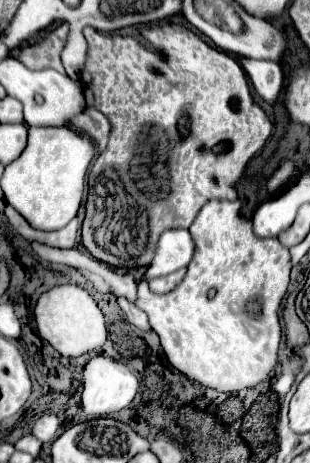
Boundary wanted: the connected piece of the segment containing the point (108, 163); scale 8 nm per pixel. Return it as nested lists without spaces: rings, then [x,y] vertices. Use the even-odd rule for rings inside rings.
[[[164,22],[158,26],[146,26],[140,30],[140,38],[120,34],[100,34],[94,28],[84,28],[88,42],[88,58],[84,66],[86,88],[92,92],[92,106],[96,106],[112,124],[110,142],[106,150],[96,158],[92,170],[100,170],[100,178],[116,178],[120,190],[138,202],[140,210],[148,214],[148,246],[140,258],[112,258],[108,250],[100,250],[92,242],[92,206],[86,206],[86,218],[82,224],[82,244],[86,250],[118,268],[148,266],[156,254],[156,242],[164,230],[188,228],[200,208],[212,198],[238,200],[236,184],[242,178],[250,158],[262,150],[272,134],[272,122],[268,114],[254,102],[250,94],[250,82],[240,64],[224,50],[210,48],[198,34],[182,24]],[[138,190],[170,190],[164,200],[150,200]]]

